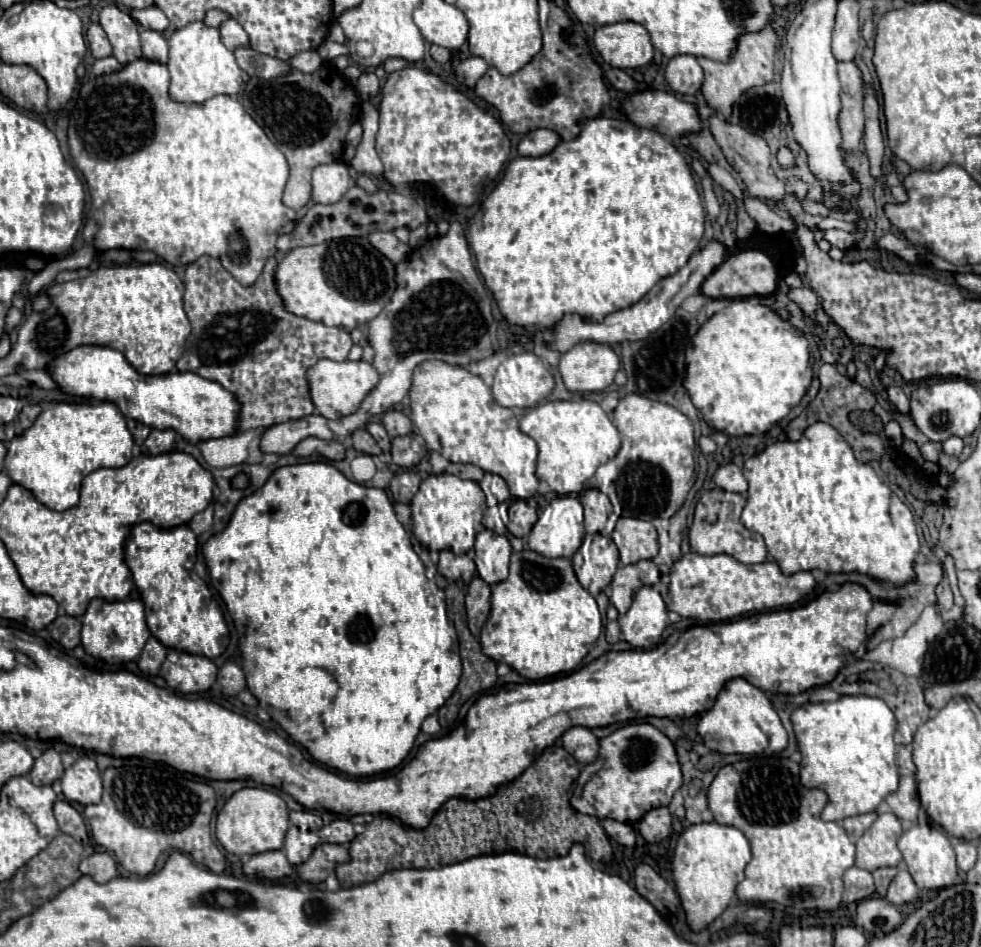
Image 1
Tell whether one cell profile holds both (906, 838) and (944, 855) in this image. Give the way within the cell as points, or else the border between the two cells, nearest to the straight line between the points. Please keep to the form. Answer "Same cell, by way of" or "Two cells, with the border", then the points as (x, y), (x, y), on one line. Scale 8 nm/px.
Same cell, by way of (925, 848)

